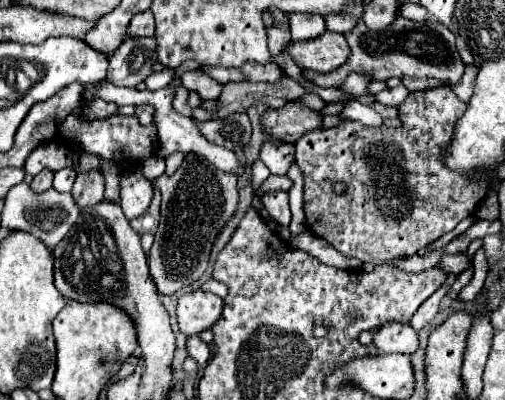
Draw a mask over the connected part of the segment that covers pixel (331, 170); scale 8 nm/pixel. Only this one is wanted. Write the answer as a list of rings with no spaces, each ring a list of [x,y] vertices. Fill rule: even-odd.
[[[438,86],[422,92],[410,92],[398,108],[398,116],[402,120],[402,126],[398,128],[368,128],[360,122],[346,120],[328,130],[316,128],[306,132],[296,142],[296,164],[304,176],[304,214],[308,230],[330,242],[344,256],[370,264],[382,264],[404,254],[412,256],[422,246],[454,230],[460,220],[474,214],[482,194],[486,192],[482,186],[474,186],[474,182],[462,182],[460,174],[450,174],[440,162],[440,154],[464,110],[466,104],[458,102],[458,96],[454,96],[448,86]],[[336,180],[348,186],[344,196],[336,196],[332,192],[332,184]]]

